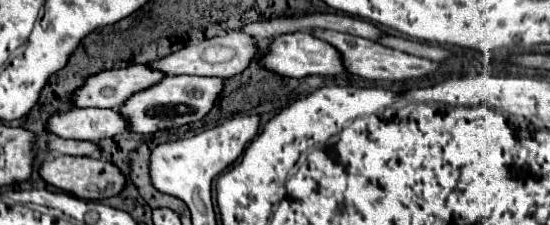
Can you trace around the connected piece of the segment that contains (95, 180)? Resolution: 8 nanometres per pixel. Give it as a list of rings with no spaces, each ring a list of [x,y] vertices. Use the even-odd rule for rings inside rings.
[[[60,155],[52,161],[44,161],[38,169],[40,177],[48,183],[54,185],[60,191],[66,191],[78,199],[86,201],[100,201],[106,197],[114,197],[124,189],[124,175],[108,161],[102,159],[88,159],[88,157],[70,157],[70,155]]]

